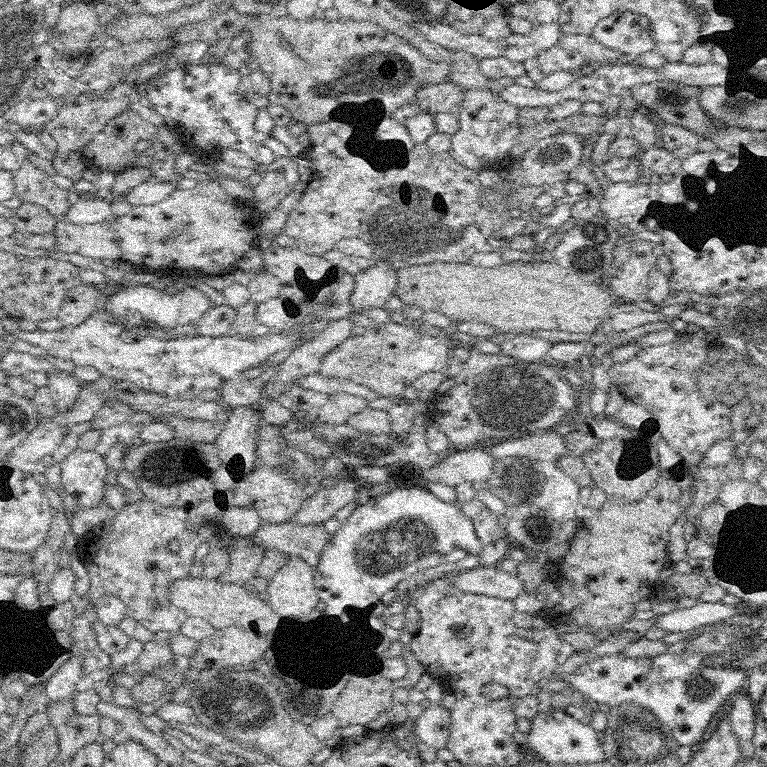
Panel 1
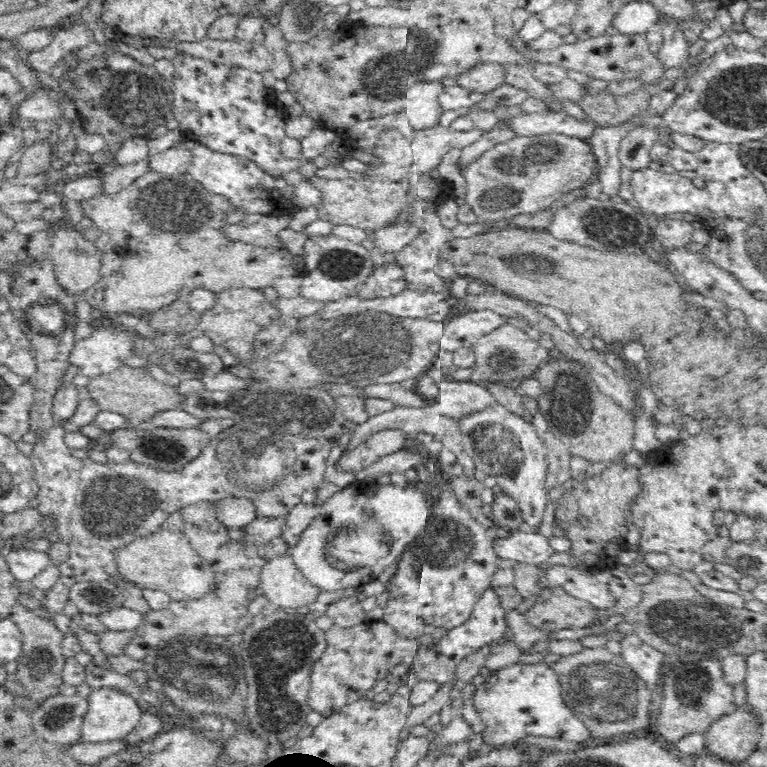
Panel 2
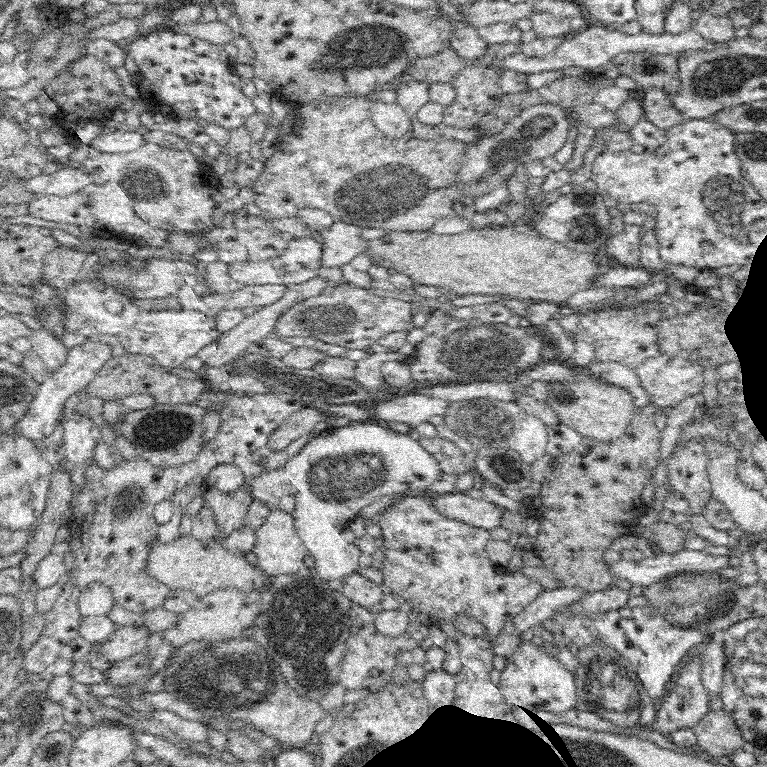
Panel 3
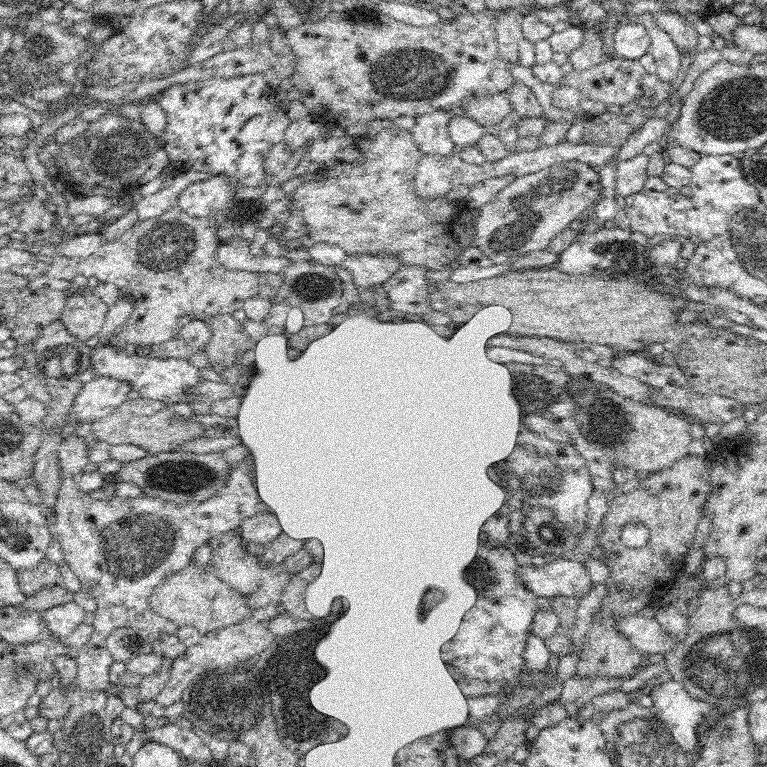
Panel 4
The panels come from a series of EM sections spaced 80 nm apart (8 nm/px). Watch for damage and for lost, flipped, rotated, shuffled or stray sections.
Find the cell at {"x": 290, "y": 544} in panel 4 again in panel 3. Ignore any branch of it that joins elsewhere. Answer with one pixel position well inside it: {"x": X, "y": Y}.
{"x": 230, "y": 511}

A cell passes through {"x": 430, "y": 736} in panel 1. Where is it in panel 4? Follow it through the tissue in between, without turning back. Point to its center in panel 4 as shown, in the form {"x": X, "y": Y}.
{"x": 466, "y": 742}

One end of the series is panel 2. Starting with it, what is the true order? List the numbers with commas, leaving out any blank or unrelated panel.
2, 4, 3, 1

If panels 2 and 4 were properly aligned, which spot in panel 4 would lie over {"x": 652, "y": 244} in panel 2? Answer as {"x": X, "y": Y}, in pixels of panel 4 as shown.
{"x": 650, "y": 265}

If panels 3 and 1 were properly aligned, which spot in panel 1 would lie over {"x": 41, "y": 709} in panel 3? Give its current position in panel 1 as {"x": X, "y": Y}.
{"x": 78, "y": 720}

